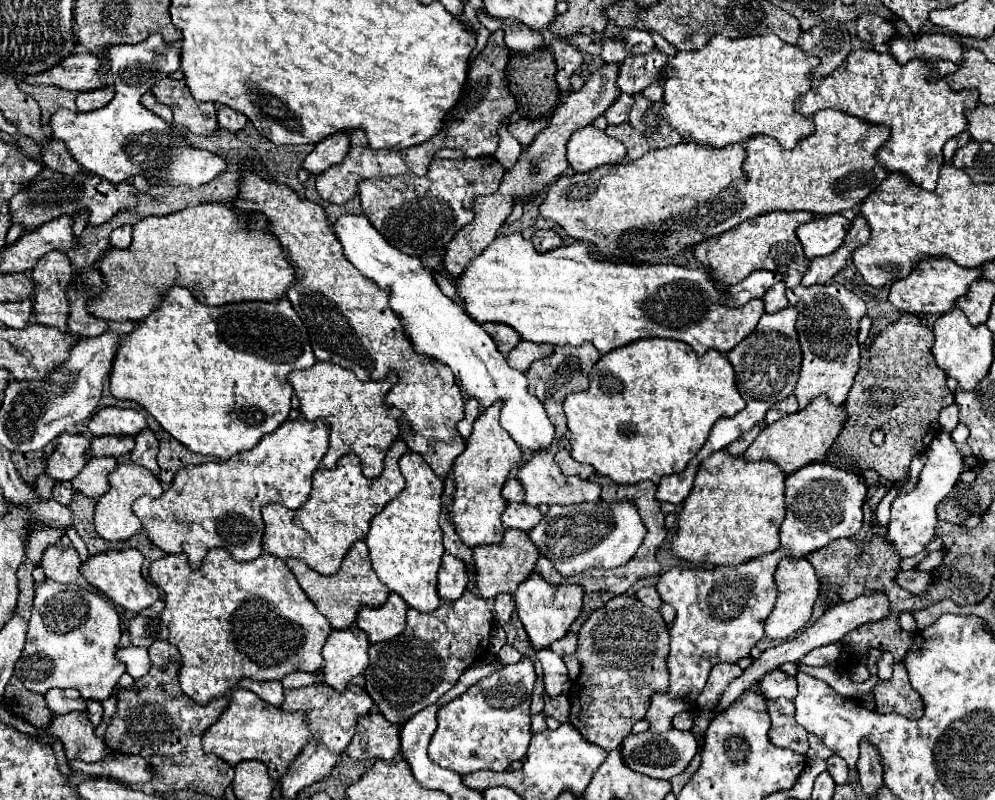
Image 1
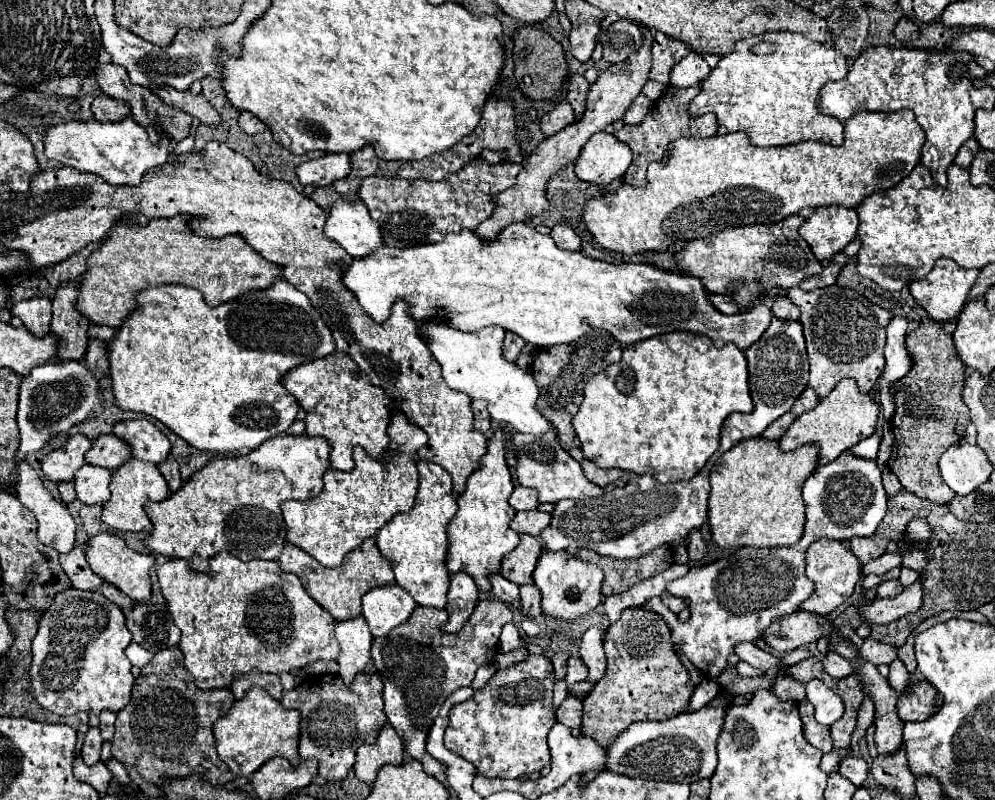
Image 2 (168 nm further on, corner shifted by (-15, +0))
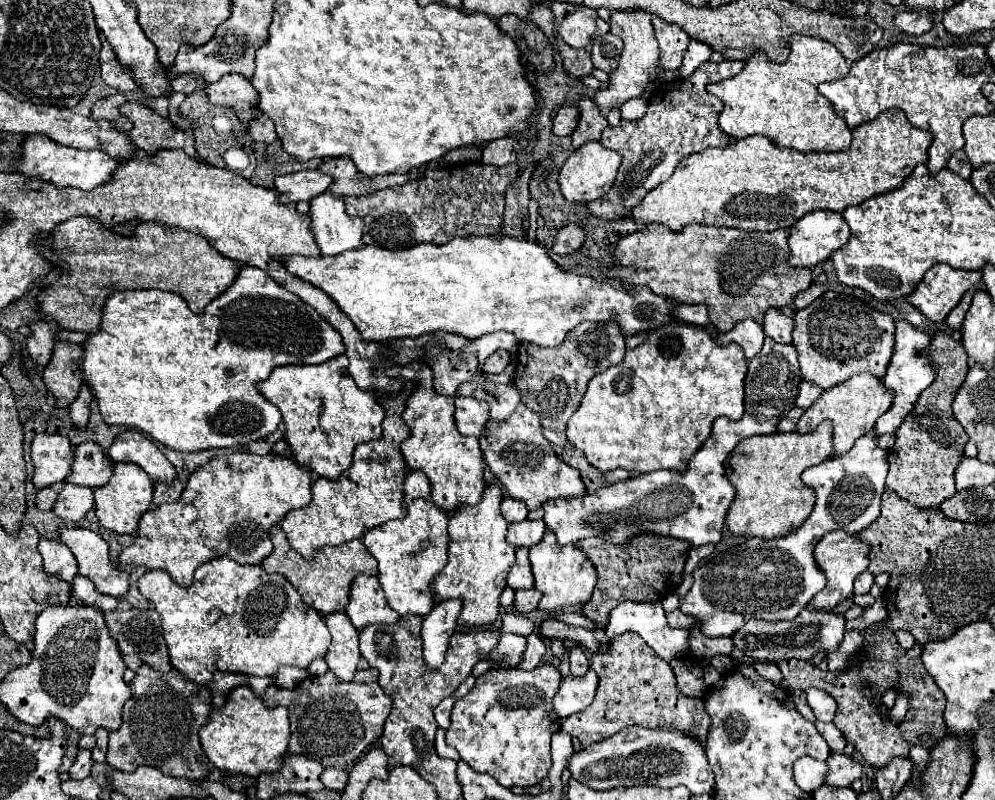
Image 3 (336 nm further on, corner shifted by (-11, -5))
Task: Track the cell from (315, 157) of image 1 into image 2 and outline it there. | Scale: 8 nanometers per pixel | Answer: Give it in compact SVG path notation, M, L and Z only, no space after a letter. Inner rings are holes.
M325 154L321 158L303 162L297 166L297 178L303 186L329 186L335 180L347 176L351 162L347 154Z

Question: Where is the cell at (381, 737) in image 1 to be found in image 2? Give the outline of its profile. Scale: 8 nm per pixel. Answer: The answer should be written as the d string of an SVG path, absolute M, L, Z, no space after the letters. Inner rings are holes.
M387 724L381 728L375 744L361 746L357 752L357 762L355 762L355 776L365 782L373 784L377 770L385 764L401 764L403 762L403 742L395 734L395 730Z

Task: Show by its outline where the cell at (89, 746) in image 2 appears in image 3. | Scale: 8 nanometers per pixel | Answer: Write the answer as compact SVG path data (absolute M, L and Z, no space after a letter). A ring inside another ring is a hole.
M81 749L75 763L69 769L69 775L71 775L71 779L85 779L91 775L91 767L93 767L91 749Z

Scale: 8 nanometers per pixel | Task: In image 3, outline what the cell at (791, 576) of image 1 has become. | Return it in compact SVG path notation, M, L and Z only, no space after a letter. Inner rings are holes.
M831 531L827 535L823 535L823 539L815 545L815 563L817 567L823 571L823 575L827 577L827 585L821 593L817 593L809 607L815 611L831 611L833 607L837 607L841 601L853 597L853 581L859 573L863 573L869 565L867 561L867 553L869 553L869 545L859 541L853 535L847 535L845 531Z

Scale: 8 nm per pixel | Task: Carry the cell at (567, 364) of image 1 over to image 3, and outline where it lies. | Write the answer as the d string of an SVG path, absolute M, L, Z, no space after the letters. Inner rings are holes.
M585 321L565 337L561 347L555 349L543 349L531 343L519 345L513 383L521 391L523 405L539 413L543 435L549 439L549 443L553 443L555 447L567 445L565 427L571 415L581 405L589 379L595 377L597 373L603 373L611 365L619 365L623 357L625 357L625 337L621 335L619 325L615 323L599 325Z

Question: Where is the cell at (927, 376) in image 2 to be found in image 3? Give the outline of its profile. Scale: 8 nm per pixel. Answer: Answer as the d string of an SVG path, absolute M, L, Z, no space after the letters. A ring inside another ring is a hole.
M935 331L931 335L927 353L931 357L931 365L935 365L935 381L919 395L911 413L895 431L897 441L889 449L887 475L887 487L919 509L939 507L955 493L953 471L959 457L963 457L963 447L967 443L967 433L951 411L951 401L969 371L967 353L963 353L959 341L943 331Z

